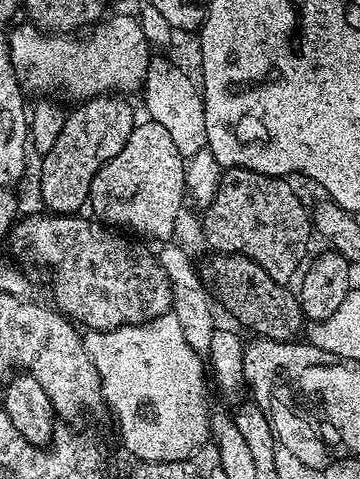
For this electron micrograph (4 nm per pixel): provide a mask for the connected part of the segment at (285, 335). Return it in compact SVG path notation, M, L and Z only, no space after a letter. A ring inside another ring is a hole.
M211 252L209 256L200 265L200 276L217 304L219 301L244 328L269 341L293 341L300 335L298 333L302 325L304 329L306 320L292 289L290 291L286 285L276 283L260 263L242 253Z

